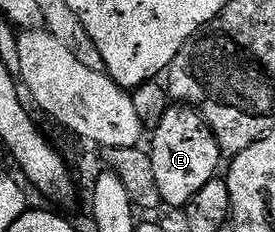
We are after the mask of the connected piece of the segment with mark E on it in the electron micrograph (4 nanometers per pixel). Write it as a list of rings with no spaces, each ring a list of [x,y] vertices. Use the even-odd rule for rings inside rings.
[[[172,104],[152,134],[155,135],[151,138],[149,153],[153,160],[153,174],[157,176],[157,188],[168,207],[186,208],[189,200],[193,200],[193,196],[220,173],[221,151],[215,133],[192,106]]]

